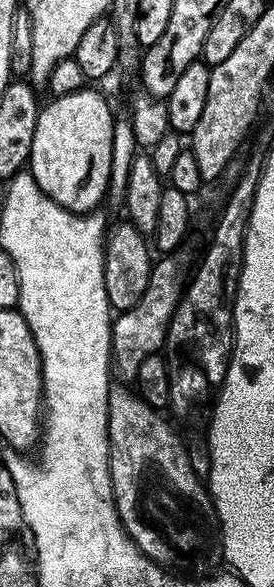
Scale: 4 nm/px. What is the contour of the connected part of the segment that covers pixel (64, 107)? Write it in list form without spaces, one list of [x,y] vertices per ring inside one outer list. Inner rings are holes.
[[[84,87],[69,95],[48,100],[48,105],[46,102],[39,110],[37,131],[33,131],[29,171],[37,187],[41,187],[41,191],[45,191],[45,195],[49,195],[53,203],[65,207],[70,213],[98,210],[99,204],[104,204],[107,196],[107,184],[113,163],[113,127],[117,117],[110,113],[104,94],[95,89],[98,88]]]

